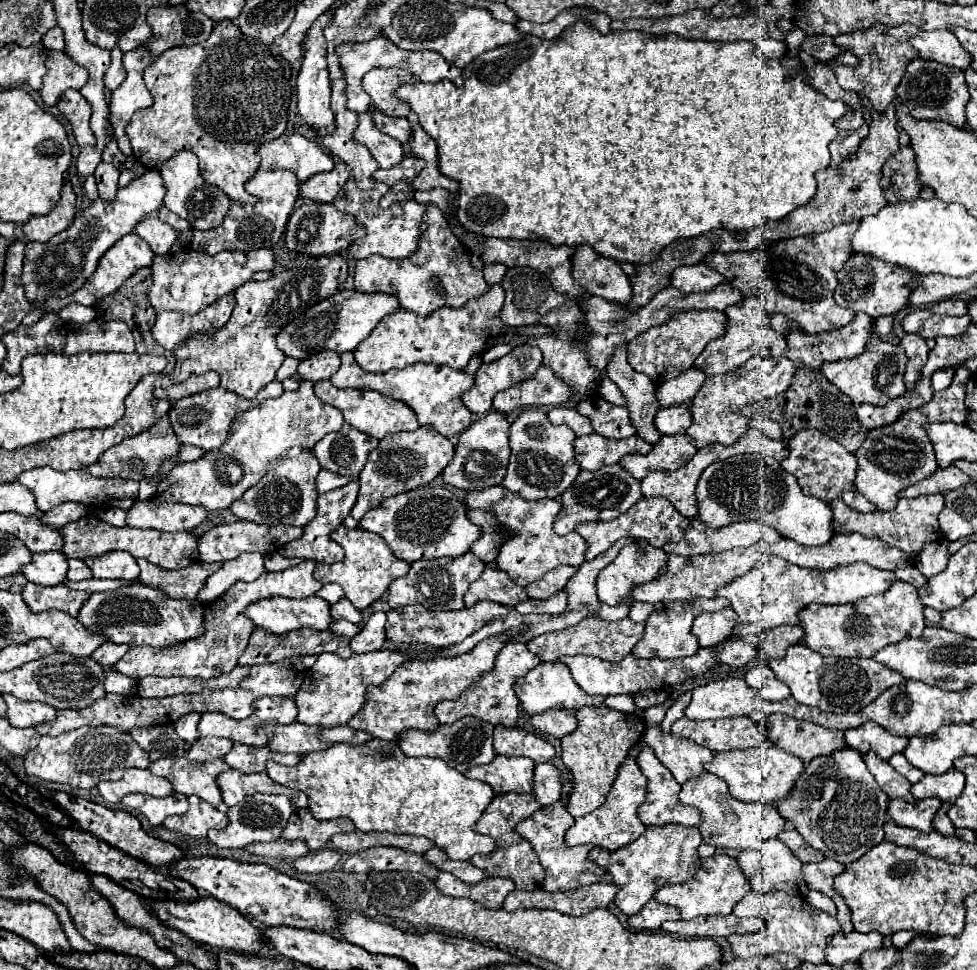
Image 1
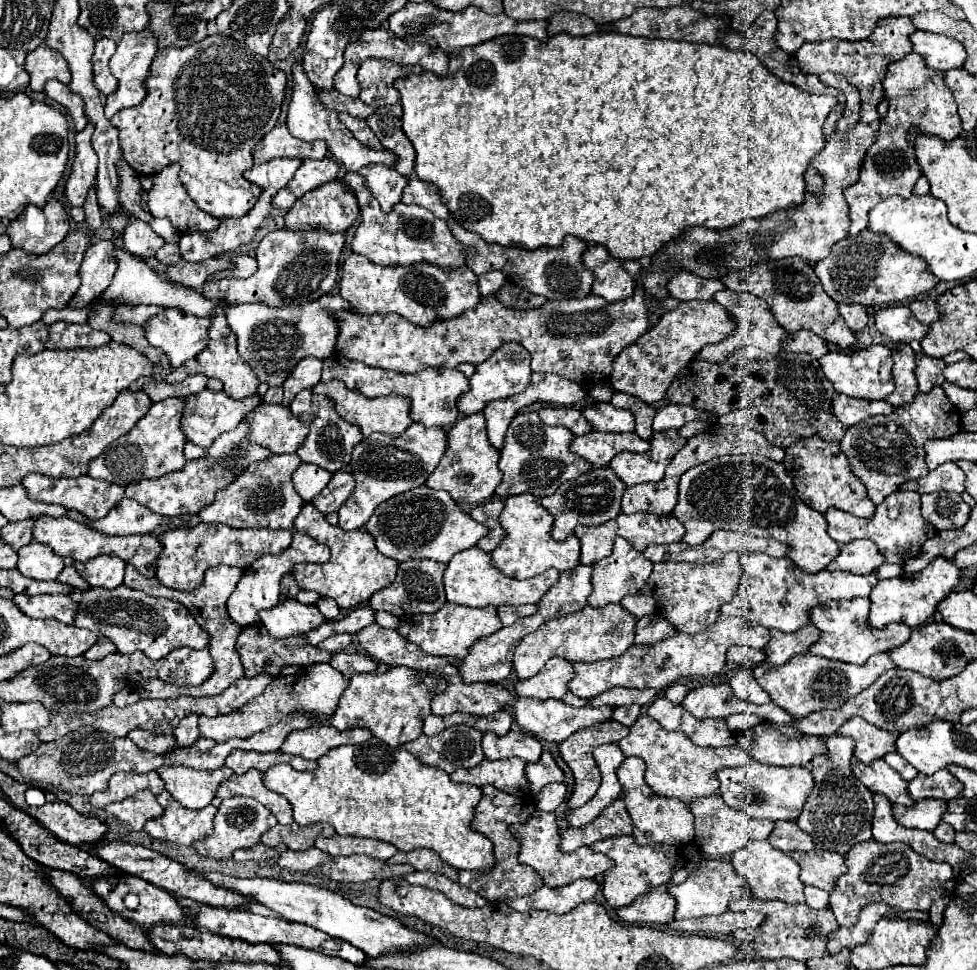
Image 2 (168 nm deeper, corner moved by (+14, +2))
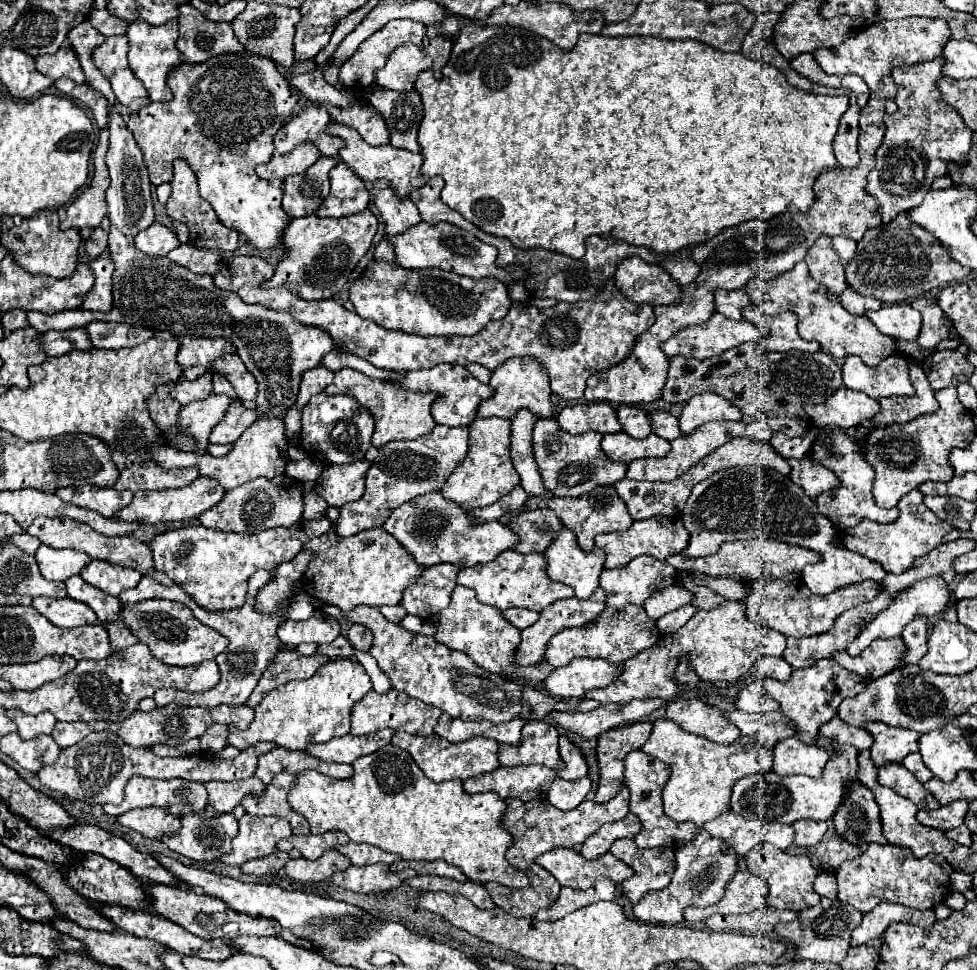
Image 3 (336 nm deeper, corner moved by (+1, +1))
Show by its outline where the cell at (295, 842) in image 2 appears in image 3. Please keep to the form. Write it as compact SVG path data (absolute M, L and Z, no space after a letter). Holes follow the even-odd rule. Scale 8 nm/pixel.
M331 831L331 833L325 833L325 835L307 835L307 837L295 837L293 835L293 837L289 837L289 841L295 849L301 851L301 855L305 859L317 859L327 849L335 849L337 845L349 843L349 837L345 833Z

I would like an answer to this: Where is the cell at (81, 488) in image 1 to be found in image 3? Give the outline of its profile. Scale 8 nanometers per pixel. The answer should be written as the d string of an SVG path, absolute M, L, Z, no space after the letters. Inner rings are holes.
M83 485L81 491L77 491L75 487L63 487L57 491L57 497L63 499L65 503L97 511L103 517L113 517L119 509L123 509L131 503L133 493L127 493L127 491L119 493L117 489Z

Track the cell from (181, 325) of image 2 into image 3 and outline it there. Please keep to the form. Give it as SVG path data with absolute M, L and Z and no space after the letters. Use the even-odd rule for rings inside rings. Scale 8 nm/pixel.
M179 337L181 351L177 363L183 369L187 381L195 381L203 373L211 371L211 365L225 353L235 353L235 347L223 339L205 339L205 337Z

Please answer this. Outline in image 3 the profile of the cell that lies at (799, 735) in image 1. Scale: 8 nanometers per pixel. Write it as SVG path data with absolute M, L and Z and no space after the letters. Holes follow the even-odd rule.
M791 737L773 749L773 771L777 775L821 777L827 759L829 753L825 749L805 745L797 737Z

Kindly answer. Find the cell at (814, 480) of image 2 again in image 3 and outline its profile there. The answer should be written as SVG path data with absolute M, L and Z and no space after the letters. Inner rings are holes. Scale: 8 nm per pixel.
M831 433L831 435L835 437L835 441L833 441L835 453L833 455L827 453L827 445L823 445L823 441L819 441L819 439L811 447L813 461L819 461L827 469L831 469L839 477L839 481L841 481L835 491L823 493L823 495L817 497L819 513L823 513L825 517L829 517L829 521L839 531L845 531L849 527L855 527L863 519L871 519L871 521L877 521L877 523L893 523L899 517L899 509L897 507L893 507L893 509L879 509L875 505L875 499L873 499L873 493L871 493L873 479L875 479L873 467L869 467L869 463L857 451L857 445L853 441L847 441L847 437L843 437L843 433Z

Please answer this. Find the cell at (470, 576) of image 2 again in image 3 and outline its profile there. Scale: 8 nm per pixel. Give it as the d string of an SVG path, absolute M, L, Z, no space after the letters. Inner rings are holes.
M507 551L501 553L495 561L485 563L485 565L475 565L471 569L461 569L457 583L463 587L469 587L477 593L477 599L485 605L493 605L501 611L509 607L521 607L521 609L533 609L533 611L543 611L547 605L551 605L557 599L567 599L573 597L573 589L555 583L547 575L547 559L541 553L517 553L517 551Z

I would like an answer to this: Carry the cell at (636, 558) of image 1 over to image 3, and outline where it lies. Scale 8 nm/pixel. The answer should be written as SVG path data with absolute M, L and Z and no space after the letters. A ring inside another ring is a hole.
M635 557L623 569L605 569L601 573L601 587L607 593L607 605L623 609L625 605L643 605L655 591L675 583L677 569L667 561L653 557Z

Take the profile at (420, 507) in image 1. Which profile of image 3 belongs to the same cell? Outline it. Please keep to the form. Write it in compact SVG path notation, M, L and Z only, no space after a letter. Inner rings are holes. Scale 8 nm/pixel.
M441 493L415 497L413 501L393 509L383 529L391 533L415 557L417 563L425 567L437 563L453 563L465 569L477 563L489 563L499 553L515 549L519 543L519 537L501 521L491 521L487 525L479 525L479 529L471 529L471 525L467 525L467 511L459 509L459 505L451 505L451 501L443 499Z

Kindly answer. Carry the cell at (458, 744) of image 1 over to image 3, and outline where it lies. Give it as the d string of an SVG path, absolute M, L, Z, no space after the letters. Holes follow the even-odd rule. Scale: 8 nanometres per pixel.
M399 731L393 735L391 743L409 751L411 757L415 759L415 763L419 765L419 769L435 783L443 783L443 781L451 781L451 779L465 781L469 777L491 773L499 767L499 759L497 759L499 743L485 739L485 737L475 737L475 739L463 741L463 743L449 743L449 741L443 741L443 737L439 737L435 733L429 737L419 737L419 735Z

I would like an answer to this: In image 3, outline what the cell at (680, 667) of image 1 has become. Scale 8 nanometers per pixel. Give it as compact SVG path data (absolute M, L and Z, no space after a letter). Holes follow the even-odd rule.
M727 601L709 611L697 611L679 631L661 637L651 649L641 651L623 663L621 675L603 689L587 691L587 699L625 705L631 699L673 699L677 693L677 683L673 681L673 671L677 657L689 655L691 669L697 671L701 681L735 681L745 675L753 663L765 655L781 657L785 651L785 637L773 629L755 625L745 615L743 601Z

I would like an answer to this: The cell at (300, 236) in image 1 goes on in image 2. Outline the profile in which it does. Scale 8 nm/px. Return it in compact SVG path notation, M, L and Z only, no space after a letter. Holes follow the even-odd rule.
M330 182L324 184L322 188L302 196L302 200L298 200L284 216L284 226L286 230L292 228L292 232L308 232L308 230L320 230L320 232L346 232L348 228L354 226L358 218L358 204L354 202L354 196L350 196L344 188L342 182Z

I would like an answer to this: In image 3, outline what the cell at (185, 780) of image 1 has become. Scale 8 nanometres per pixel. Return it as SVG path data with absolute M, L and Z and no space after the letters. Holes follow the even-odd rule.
M249 777L247 781L235 781L235 783L211 781L211 783L207 783L207 791L209 791L209 805L215 811L231 813L237 805L241 805L243 797L263 795L265 785L257 777Z

